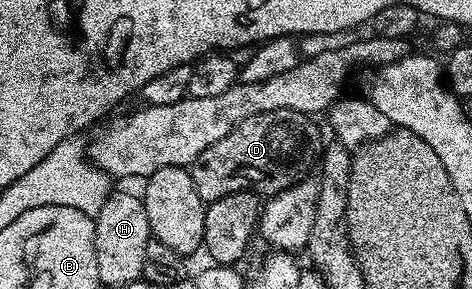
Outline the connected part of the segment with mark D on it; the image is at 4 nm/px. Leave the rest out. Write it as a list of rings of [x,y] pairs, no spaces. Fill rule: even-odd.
[[[286,108],[243,118],[193,161],[191,171],[199,198],[208,205],[227,194],[250,190],[268,198],[306,179],[319,160],[317,128],[309,120],[306,113]]]

